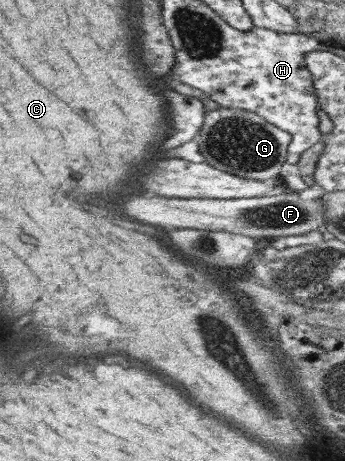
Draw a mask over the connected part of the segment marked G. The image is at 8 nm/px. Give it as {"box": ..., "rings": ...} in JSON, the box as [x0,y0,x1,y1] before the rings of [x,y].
{"box":[199,107,291,181],"rings":[[[228,107],[206,111],[199,131],[199,151],[206,163],[240,178],[265,181],[279,177],[282,164],[287,162],[291,134],[255,112]]]}

